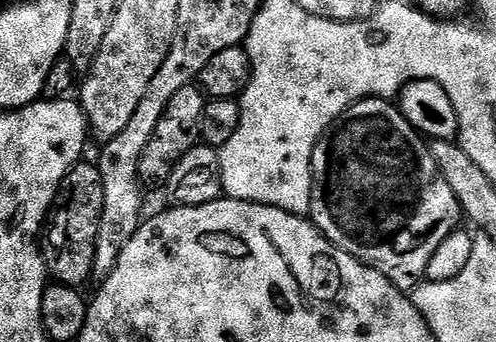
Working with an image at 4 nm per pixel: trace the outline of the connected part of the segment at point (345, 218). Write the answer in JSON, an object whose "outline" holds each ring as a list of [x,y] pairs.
{"outline":[[[362,99],[359,103],[354,103],[351,107],[347,107],[345,113],[338,115],[327,126],[327,132],[320,137],[313,149],[313,157],[311,158],[311,213],[309,218],[314,223],[315,228],[330,243],[337,245],[337,249],[349,253],[366,267],[377,269],[377,273],[384,275],[400,291],[411,293],[414,292],[415,288],[419,286],[421,280],[426,276],[429,257],[433,257],[437,245],[441,245],[441,241],[445,241],[445,237],[460,226],[461,212],[457,197],[454,196],[448,182],[442,177],[437,161],[431,155],[428,140],[415,130],[415,126],[403,116],[403,112],[399,110],[394,102],[386,99]]]}

